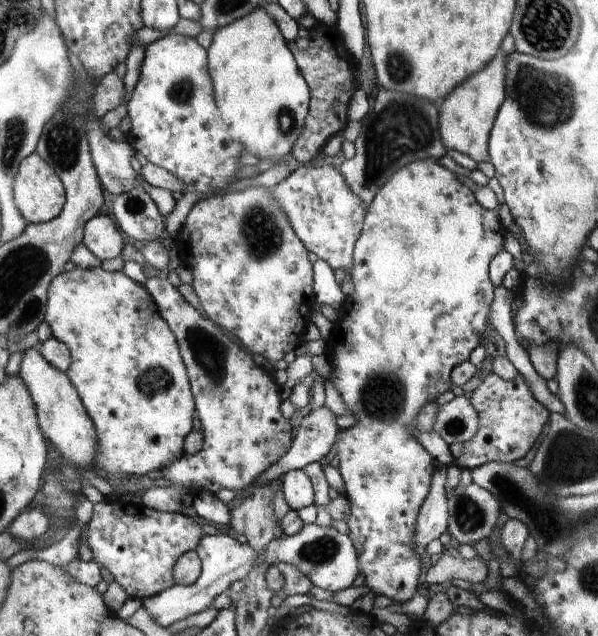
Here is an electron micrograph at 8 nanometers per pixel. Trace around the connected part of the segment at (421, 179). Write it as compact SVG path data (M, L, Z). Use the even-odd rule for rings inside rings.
M425 159L425 160L418 160L415 162L410 162L408 165L405 165L403 168L398 169L397 172L393 173L393 176L384 183L384 185L380 186L379 192L376 193L374 199L372 199L371 204L368 206L367 212L365 213L365 218L363 221L363 228L361 229L360 237L356 240L355 248L353 251L353 266L351 269L351 278L352 283L354 284L354 297L347 296L343 306L337 310L337 320L333 323L333 327L329 334L334 335L336 338L336 347L334 347L334 355L332 356L332 372L328 376L328 380L330 380L339 391L342 399L347 407L347 412L350 410L349 414L352 414L356 418L356 423L345 429L338 435L338 448L336 457L340 460L340 464L338 465L338 471L342 476L344 487L345 487L345 498L348 500L348 507L350 507L350 515L348 515L348 519L346 519L345 523L349 527L349 538L352 540L354 549L357 553L357 559L359 559L359 571L362 572L364 575L364 581L366 586L368 586L371 591L373 591L376 595L386 595L386 597L390 597L390 599L394 599L397 604L406 603L412 595L416 593L417 588L419 587L418 584L418 577L420 577L420 556L417 554L415 550L415 533L416 533L416 522L417 517L419 516L419 511L421 510L422 504L426 499L426 496L429 492L429 487L431 484L431 477L435 471L434 467L434 459L428 454L426 449L418 442L418 440L410 434L409 429L414 428L418 431L416 426L412 426L412 421L417 418L418 414L420 413L420 409L424 407L427 403L434 401L441 393L444 391L452 389L453 385L451 383L451 373L452 370L457 366L460 365L462 362L468 361L470 353L480 345L480 341L486 335L486 327L489 323L489 307L493 300L493 293L494 293L494 286L493 283L490 281L489 278L489 263L491 259L497 254L500 253L500 250L504 250L504 238L505 238L505 228L503 224L499 220L499 216L496 215L494 210L487 210L483 208L482 205L477 200L477 196L475 193L470 190L466 185L462 184L460 180L458 180L458 175L454 172L448 170L446 167L439 164L436 160L433 159Z

